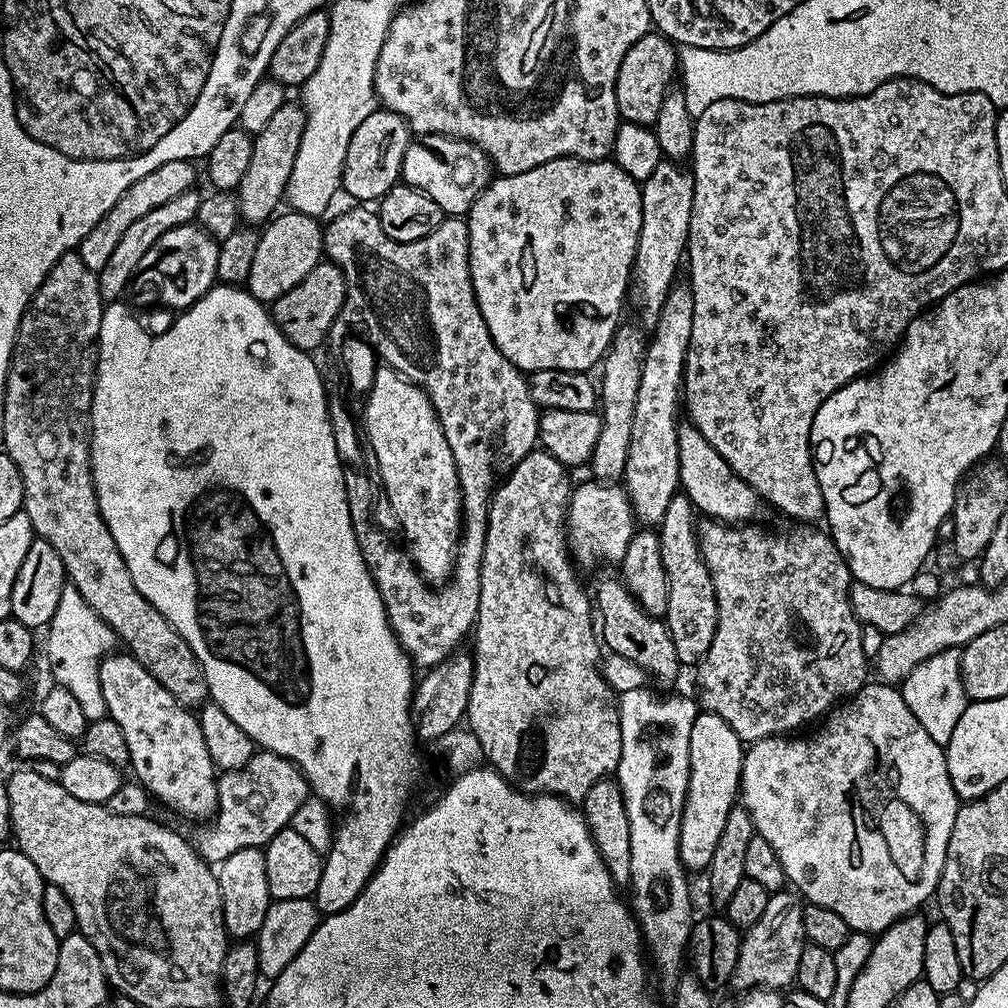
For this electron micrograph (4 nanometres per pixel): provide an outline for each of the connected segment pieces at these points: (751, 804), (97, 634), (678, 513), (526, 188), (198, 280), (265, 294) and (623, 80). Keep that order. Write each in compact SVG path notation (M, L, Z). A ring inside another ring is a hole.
M869 682L847 700L837 704L823 717L820 726L813 736L785 734L751 741L747 745L742 762L738 796L742 806L750 814L755 835L766 838L766 842L774 846L774 854L778 854L778 862L782 862L785 881L808 904L826 906L826 910L834 910L834 914L838 914L848 923L849 929L879 934L901 916L915 913L927 900L933 899L936 887L940 885L942 866L946 862L946 846L950 842L950 830L954 830L958 797L950 782L944 748L936 744L934 738L926 734L926 730L922 730L918 718L914 718L910 706L906 706L903 691L899 687L883 682Z
M66 586L62 590L62 598L58 598L58 610L54 610L54 618L52 623L47 625L47 632L48 668L52 671L53 678L56 679L53 681L58 682L61 688L68 688L70 694L74 694L74 698L78 698L78 706L82 706L82 714L86 714L89 722L105 719L106 709L100 685L100 661L115 649L112 648L115 644L118 644L116 631L106 622L102 622L102 618L98 618L98 614L94 614L94 610L86 602L86 598L82 598L82 594L78 594L76 588Z
M683 494L670 498L670 506L666 506L666 514L662 514L658 531L644 526L630 538L630 546L626 546L626 558L618 566L619 579L623 580L628 593L636 599L652 616L663 618L668 626L668 633L674 642L674 650L678 650L681 665L699 665L700 661L710 650L710 642L714 642L716 623L718 622L718 608L714 598L714 586L706 564L700 554L700 541L696 539L698 516L692 503Z
M574 156L554 158L534 170L526 170L513 176L497 175L481 190L472 208L466 213L468 225L468 269L472 279L472 289L480 307L482 318L494 338L494 346L521 372L531 374L538 370L570 370L588 372L599 365L604 353L612 344L612 336L622 323L620 311L624 308L624 295L630 292L630 277L636 263L636 247L642 230L642 194L640 184L626 170L616 165L615 159L578 160Z
M195 222L183 224L174 230L166 230L166 234L162 234L162 238L158 238L158 242L154 242L154 246L150 246L150 250L144 255L142 262L138 262L138 270L132 277L130 285L133 293L140 292L136 296L137 302L140 304L165 304L168 308L176 308L175 310L192 307L194 302L203 298L217 283L219 249L219 243L213 240L210 234L201 230L200 225Z
M291 210L281 211L263 225L258 242L258 251L254 254L254 263L250 265L247 291L261 302L271 302L282 298L286 290L294 290L314 266L321 263L324 252L324 228L315 216L307 216Z
M650 30L630 50L626 50L626 58L622 58L622 66L618 66L616 79L616 97L621 121L629 124L655 125L658 110L664 101L664 93L669 91L671 80L678 76L678 48L666 36Z

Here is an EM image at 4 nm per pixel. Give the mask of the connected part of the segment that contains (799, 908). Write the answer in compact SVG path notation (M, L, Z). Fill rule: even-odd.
M795 891L771 893L766 902L766 911L752 928L743 933L738 954L738 966L730 981L731 987L739 990L771 988L784 990L795 981L798 974L798 958L806 943L804 938L805 905Z

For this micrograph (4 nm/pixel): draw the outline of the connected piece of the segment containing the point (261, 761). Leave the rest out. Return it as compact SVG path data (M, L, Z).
M263 750L254 753L250 762L246 762L246 766L233 772L223 773L217 779L216 785L218 786L218 806L215 816L203 826L197 827L200 829L190 836L191 843L199 856L213 866L219 866L226 858L230 858L230 854L238 854L238 850L263 849L264 845L274 838L274 834L289 827L295 811L310 797L308 780L302 775L300 768L278 754Z

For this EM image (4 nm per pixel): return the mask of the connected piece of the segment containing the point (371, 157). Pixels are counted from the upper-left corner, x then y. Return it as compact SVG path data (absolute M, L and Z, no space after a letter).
M380 106L365 118L350 137L342 166L340 187L343 195L353 196L356 202L378 202L395 184L401 183L402 158L410 143L410 129L401 116Z

